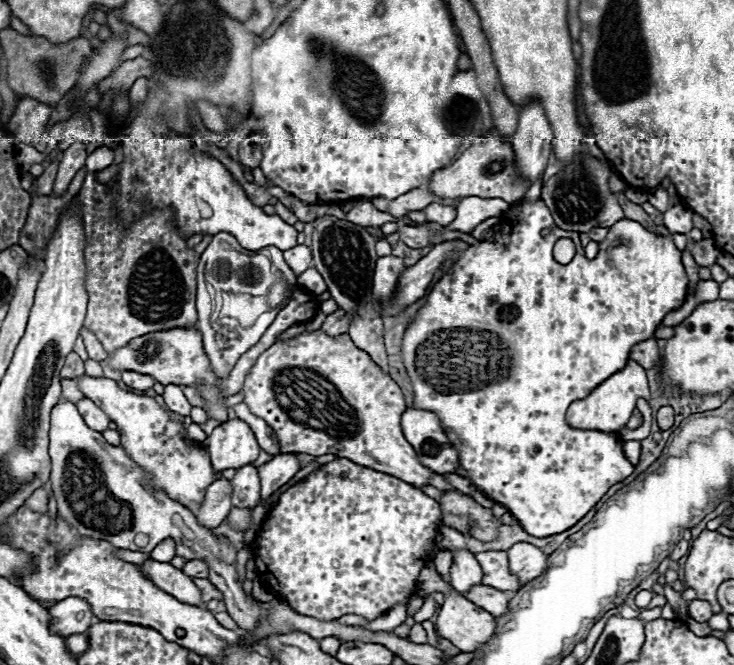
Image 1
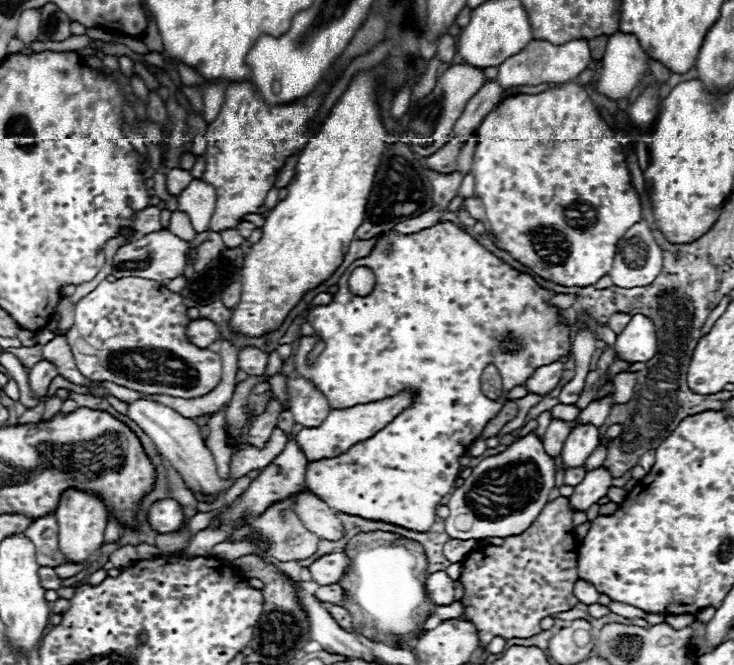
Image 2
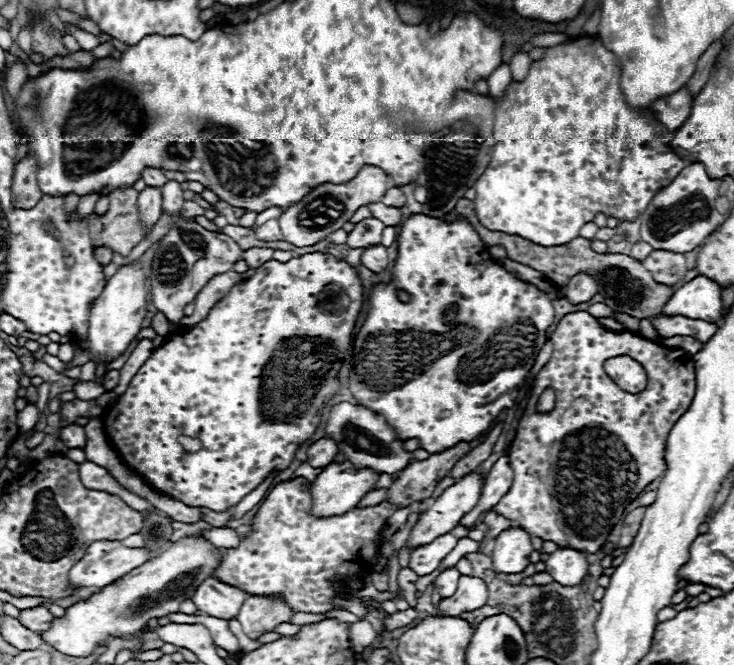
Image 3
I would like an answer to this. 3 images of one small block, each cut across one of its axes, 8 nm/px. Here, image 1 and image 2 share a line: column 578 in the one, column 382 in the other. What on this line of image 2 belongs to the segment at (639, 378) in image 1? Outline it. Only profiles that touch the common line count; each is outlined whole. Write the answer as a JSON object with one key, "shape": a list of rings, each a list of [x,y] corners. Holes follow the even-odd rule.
{"shape":[[[402,390],[402,392],[398,392],[398,396],[390,396],[386,400],[378,400],[378,402],[370,402],[370,404],[356,404],[352,408],[342,408],[342,410],[330,410],[328,418],[318,428],[302,428],[296,434],[296,442],[300,444],[308,462],[340,456],[352,444],[366,440],[366,438],[374,436],[378,430],[382,430],[390,420],[394,420],[402,410],[406,410],[412,404],[412,398],[414,398],[412,392]]]}

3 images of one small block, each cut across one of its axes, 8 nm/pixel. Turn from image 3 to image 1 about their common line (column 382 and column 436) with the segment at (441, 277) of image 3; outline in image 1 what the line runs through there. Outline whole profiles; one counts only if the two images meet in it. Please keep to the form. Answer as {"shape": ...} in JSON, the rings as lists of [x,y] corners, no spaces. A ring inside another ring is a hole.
{"shape":[[[536,200],[536,202],[526,202],[520,206],[512,206],[506,212],[500,214],[500,228],[496,232],[496,236],[492,240],[482,240],[478,244],[468,246],[466,250],[458,252],[454,258],[454,264],[450,268],[450,272],[446,272],[440,282],[432,288],[432,292],[428,294],[426,304],[418,310],[418,314],[412,318],[412,322],[408,324],[404,338],[402,338],[402,362],[406,366],[406,372],[410,376],[412,382],[412,396],[414,396],[414,408],[420,410],[428,410],[434,412],[440,422],[442,428],[450,440],[450,444],[458,450],[458,458],[460,458],[460,466],[466,470],[466,480],[470,480],[470,486],[474,486],[476,490],[480,490],[486,498],[502,504],[508,508],[508,512],[522,524],[522,528],[536,536],[536,538],[548,538],[554,534],[560,534],[568,528],[572,528],[578,520],[582,520],[598,502],[600,498],[618,482],[622,482],[624,478],[628,478],[634,472],[634,464],[630,464],[624,456],[622,450],[622,438],[616,432],[600,432],[600,430],[580,430],[580,428],[572,428],[566,422],[566,410],[568,406],[578,400],[584,398],[588,392],[592,392],[592,388],[596,388],[598,384],[602,384],[608,376],[616,374],[618,370],[622,370],[628,362],[630,350],[634,344],[652,338],[652,334],[656,332],[656,328],[660,326],[662,318],[680,308],[686,300],[686,290],[688,290],[688,276],[682,264],[682,252],[674,246],[674,242],[670,238],[658,238],[656,234],[648,232],[642,224],[634,222],[634,220],[620,220],[616,222],[608,236],[600,242],[600,252],[596,258],[588,260],[584,254],[584,248],[580,244],[580,238],[576,232],[564,232],[562,228],[554,226],[552,214],[548,210],[548,206],[544,204],[544,200]],[[544,228],[552,228],[550,236],[542,236],[540,232]],[[560,238],[572,238],[576,244],[576,256],[570,264],[558,264],[552,258],[552,248],[556,244],[556,240]],[[616,238],[624,238],[626,244],[616,246],[608,252],[608,246],[616,240]],[[472,386],[480,386],[476,394],[462,394],[462,388],[472,388]],[[452,400],[460,400],[462,406],[458,406],[460,412],[452,412]]]}

